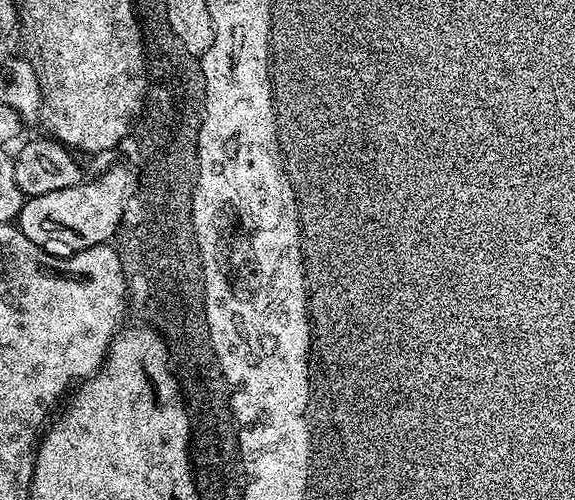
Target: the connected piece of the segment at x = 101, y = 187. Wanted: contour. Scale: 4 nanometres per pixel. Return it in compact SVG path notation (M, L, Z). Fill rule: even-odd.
M119 163L92 181L88 179L68 189L27 198L16 220L17 226L30 241L45 248L60 245L73 253L103 246L117 234L131 182L129 168Z

